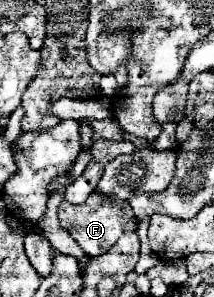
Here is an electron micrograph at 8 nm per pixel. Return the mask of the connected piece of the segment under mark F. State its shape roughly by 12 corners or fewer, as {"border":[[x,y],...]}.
{"border":[[94,191],[64,201],[62,229],[86,255],[102,255],[136,217],[122,199]]}

